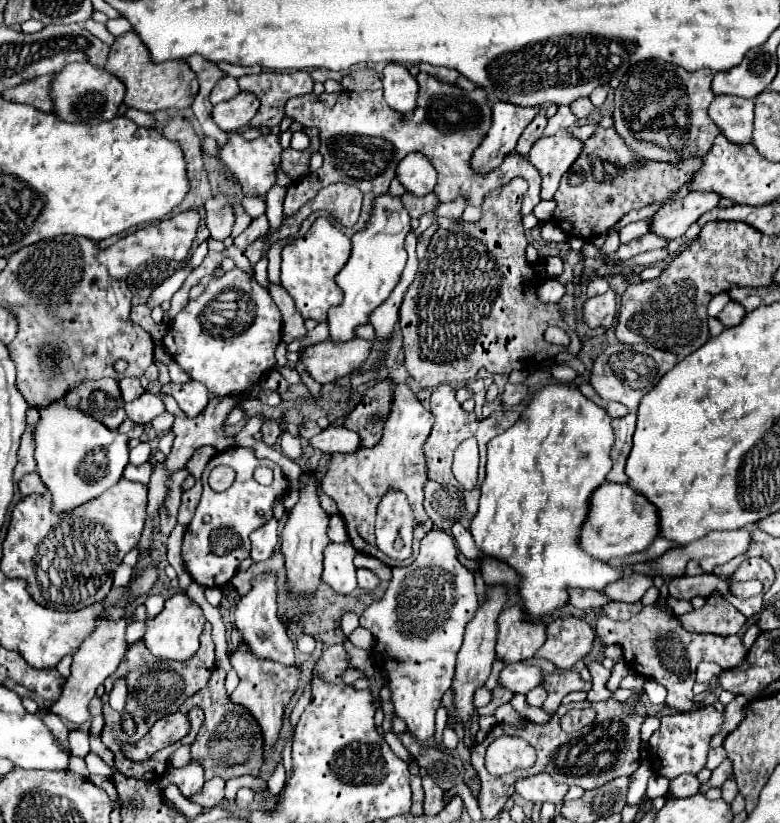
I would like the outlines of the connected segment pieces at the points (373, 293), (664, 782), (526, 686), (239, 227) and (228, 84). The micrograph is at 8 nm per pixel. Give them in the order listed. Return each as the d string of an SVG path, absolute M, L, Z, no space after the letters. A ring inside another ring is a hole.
M383 193L375 197L371 217L365 229L353 235L353 251L347 265L337 275L337 285L343 291L343 303L329 311L329 329L333 341L349 341L353 339L353 329L361 323L369 323L369 313L381 305L393 287L397 285L403 267L407 263L405 251L405 237L411 231L411 217L401 203L401 197L393 197Z
M653 774L648 781L646 794L650 800L657 797L664 797L668 788L670 781L657 774Z
M511 663L511 665L505 665L505 669L501 671L501 685L513 693L527 695L531 689L541 685L541 681L543 681L541 667Z
M245 212L236 215L235 223L231 232L231 237L235 238L239 236L249 226L251 221L251 217Z
M223 77L223 79L213 87L209 101L211 101L213 105L217 105L217 103L225 101L225 97L229 97L229 99L231 99L231 97L235 97L237 93L239 93L237 81L235 81L233 77ZM215 97L219 97L219 99L215 99Z

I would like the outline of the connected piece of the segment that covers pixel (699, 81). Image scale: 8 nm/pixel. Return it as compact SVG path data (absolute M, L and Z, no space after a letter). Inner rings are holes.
M661 59L635 63L615 89L613 127L617 135L643 161L675 165L693 157L703 159L711 149L713 139L721 133L707 113L709 103L713 101L711 79L713 71L687 71Z

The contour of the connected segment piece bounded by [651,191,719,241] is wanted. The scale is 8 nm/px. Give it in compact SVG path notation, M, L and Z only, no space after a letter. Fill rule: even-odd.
M691 191L685 199L675 201L671 205L663 205L653 219L651 231L665 237L665 239L677 239L681 237L689 225L693 225L703 213L717 207L719 195L711 195L711 191Z

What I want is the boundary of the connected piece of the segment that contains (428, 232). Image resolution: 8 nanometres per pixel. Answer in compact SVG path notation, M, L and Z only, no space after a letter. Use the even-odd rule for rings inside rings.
M433 223L429 228L427 228L421 235L418 237L416 245L416 253L419 260L422 260L427 251L427 247L430 243L431 237L433 237L433 231L437 229L437 223Z

